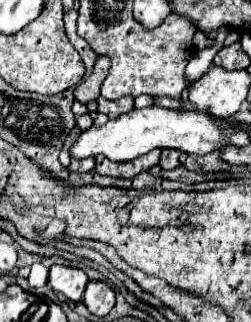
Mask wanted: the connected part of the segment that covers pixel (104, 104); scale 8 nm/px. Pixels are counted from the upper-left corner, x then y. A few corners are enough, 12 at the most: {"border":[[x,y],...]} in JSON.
{"border":[[100,96],[98,112],[114,120],[134,108],[132,96],[106,100]]}

